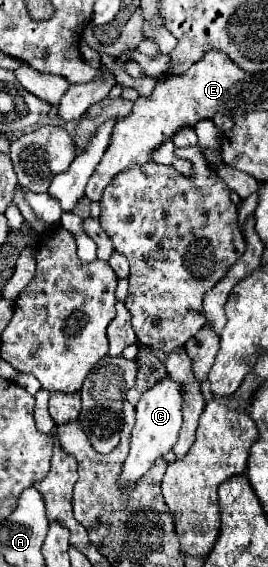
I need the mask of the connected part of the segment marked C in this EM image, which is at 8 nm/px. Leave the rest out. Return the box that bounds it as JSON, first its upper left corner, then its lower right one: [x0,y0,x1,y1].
[119,376,183,492]

